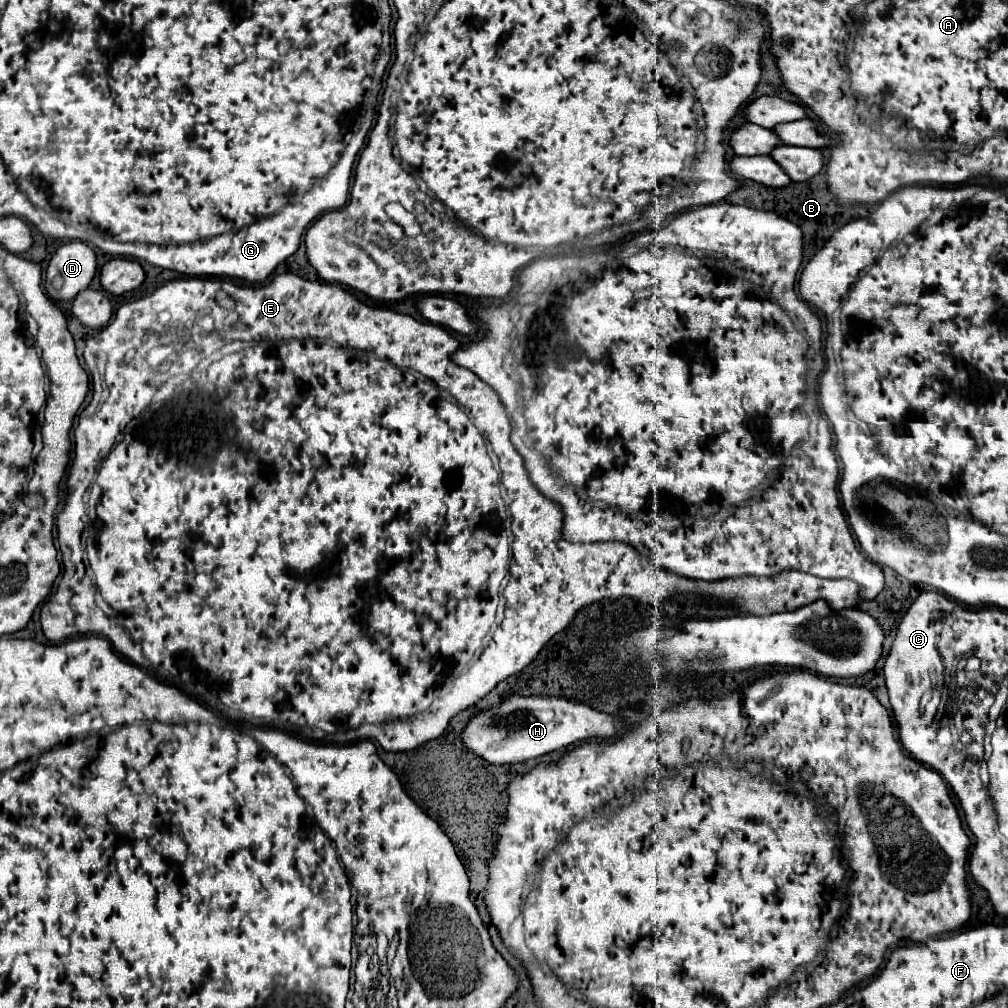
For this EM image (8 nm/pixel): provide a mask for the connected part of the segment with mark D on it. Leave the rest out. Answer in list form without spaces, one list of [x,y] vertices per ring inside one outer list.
[[[67,242],[49,260],[45,290],[55,302],[75,300],[75,296],[91,284],[95,270],[95,252],[83,242]]]

